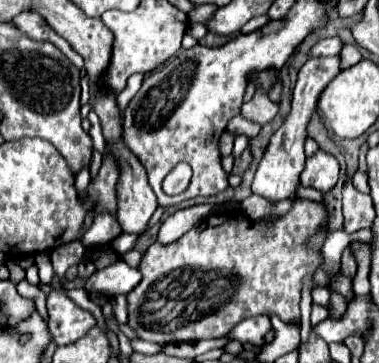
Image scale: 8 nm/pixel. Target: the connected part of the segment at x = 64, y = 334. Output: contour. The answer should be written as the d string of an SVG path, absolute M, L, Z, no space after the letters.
M51 290L47 294L47 312L49 312L49 332L57 346L67 346L85 336L89 328L97 324L95 316L89 310L79 308L65 292Z

